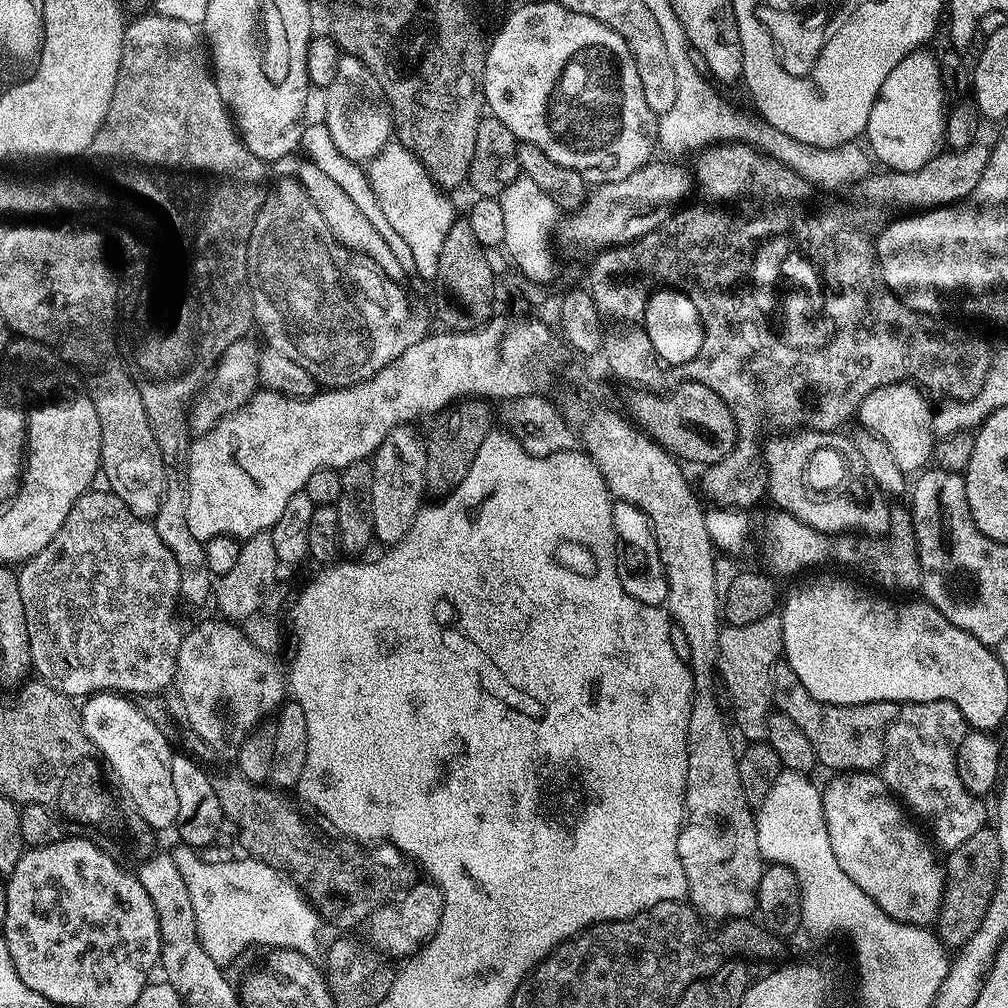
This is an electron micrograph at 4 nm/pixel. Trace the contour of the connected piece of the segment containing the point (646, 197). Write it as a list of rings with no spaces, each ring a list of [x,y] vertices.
[[[656,158],[626,178],[597,183],[589,191],[583,205],[565,215],[568,217],[556,232],[556,242],[554,238],[555,247],[557,244],[568,256],[592,258],[606,248],[623,243],[633,244],[638,238],[650,234],[649,228],[656,221],[662,223],[666,208],[678,204],[678,197],[684,195],[684,190],[689,189],[694,179],[693,173],[680,165],[683,163],[668,160]]]

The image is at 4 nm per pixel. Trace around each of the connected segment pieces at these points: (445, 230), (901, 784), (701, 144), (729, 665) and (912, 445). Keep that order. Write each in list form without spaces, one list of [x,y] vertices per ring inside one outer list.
[[[389,142],[373,160],[367,161],[366,171],[382,214],[386,214],[390,227],[414,253],[415,275],[428,279],[428,282],[435,281],[442,272],[438,266],[442,244],[450,234],[452,223],[458,218],[458,212],[444,197],[447,196],[445,189],[433,180],[428,167],[419,157],[399,142]]]
[[[939,700],[903,705],[896,713],[896,721],[889,726],[888,732],[884,735],[882,775],[886,786],[913,817],[921,816],[932,827],[931,839],[937,845],[940,843],[944,850],[962,846],[962,842],[966,842],[970,834],[978,834],[978,830],[985,827],[987,820],[984,819],[987,816],[989,819],[990,816],[989,809],[987,812],[983,802],[980,801],[983,799],[969,790],[958,774],[956,751],[969,730],[970,725],[964,719],[962,710],[958,710],[958,706],[954,706],[948,700]]]
[[[695,59],[681,63],[676,69],[676,81],[678,94],[674,97],[674,106],[663,112],[658,120],[658,144],[661,149],[673,152],[668,153],[673,157],[684,158],[680,156],[686,155],[687,152],[700,154],[717,145],[754,142],[754,118],[757,113],[735,108],[719,92],[721,89],[701,71]]]
[[[771,614],[749,625],[721,627],[718,638],[718,676],[722,688],[724,684],[732,699],[736,724],[740,727],[739,735],[754,738],[758,742],[767,741],[767,720],[774,708],[772,667],[781,663],[783,651],[784,639],[779,615]]]
[[[901,382],[878,386],[861,402],[858,420],[874,436],[880,436],[890,446],[890,456],[900,471],[916,474],[929,467],[933,459],[934,435],[932,429],[933,405],[928,405],[929,397],[915,383]]]

